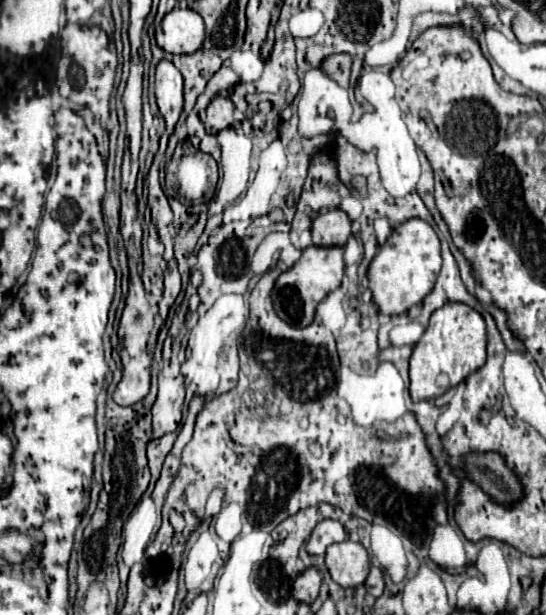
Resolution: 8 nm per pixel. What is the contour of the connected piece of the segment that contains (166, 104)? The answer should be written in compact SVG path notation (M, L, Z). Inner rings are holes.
M162 59L156 67L156 83L154 83L156 103L160 107L162 117L166 119L166 133L172 135L178 117L184 107L184 85L182 85L182 73L168 61Z

